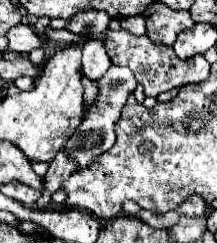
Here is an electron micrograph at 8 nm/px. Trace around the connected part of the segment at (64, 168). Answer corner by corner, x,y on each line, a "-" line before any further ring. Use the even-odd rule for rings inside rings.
65,148
59,150
59,156
55,156
55,158
51,160
49,170
47,170
47,174
45,174
45,182
47,182
45,188
47,188
47,190
43,190
43,196
39,198
37,208
45,208
45,206
51,202
53,192
57,192
57,190
61,188
63,178
67,178
67,174
73,172
73,170
75,170
75,160
69,158
69,154
67,154

